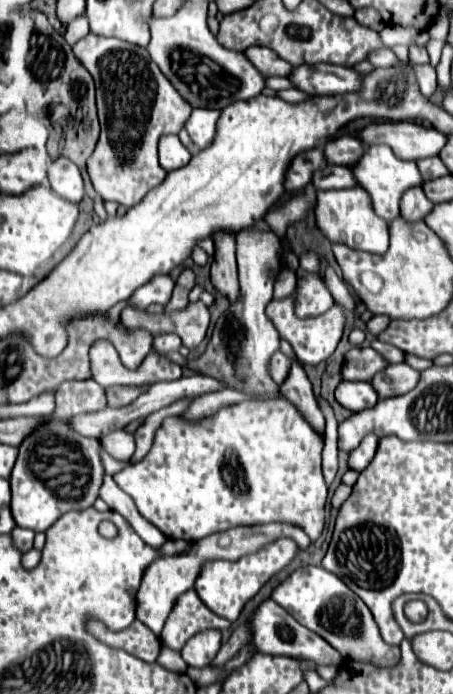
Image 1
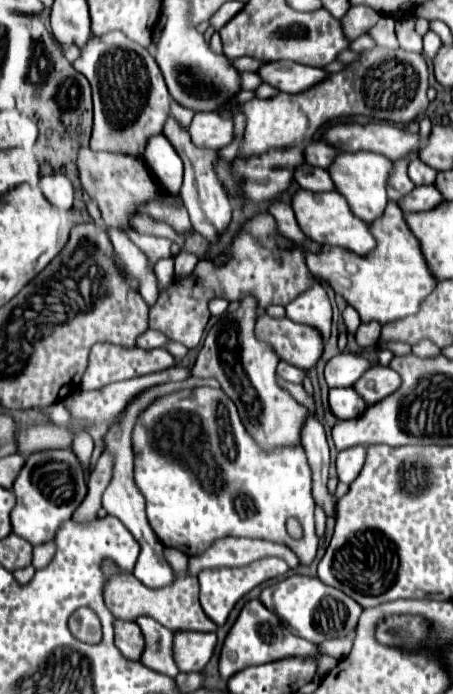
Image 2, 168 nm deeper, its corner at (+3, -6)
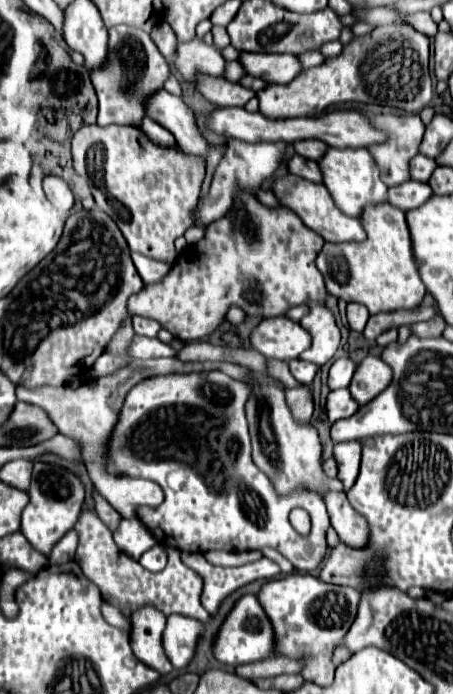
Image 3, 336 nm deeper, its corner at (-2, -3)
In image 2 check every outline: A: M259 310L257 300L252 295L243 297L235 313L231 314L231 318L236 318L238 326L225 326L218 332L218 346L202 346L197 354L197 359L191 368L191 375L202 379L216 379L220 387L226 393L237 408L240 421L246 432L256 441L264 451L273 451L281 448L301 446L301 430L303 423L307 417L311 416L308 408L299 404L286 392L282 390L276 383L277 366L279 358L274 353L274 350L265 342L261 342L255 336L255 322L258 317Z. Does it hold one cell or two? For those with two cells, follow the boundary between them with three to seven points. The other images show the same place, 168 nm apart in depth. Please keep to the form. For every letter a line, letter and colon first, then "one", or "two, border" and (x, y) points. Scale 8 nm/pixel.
A: one

